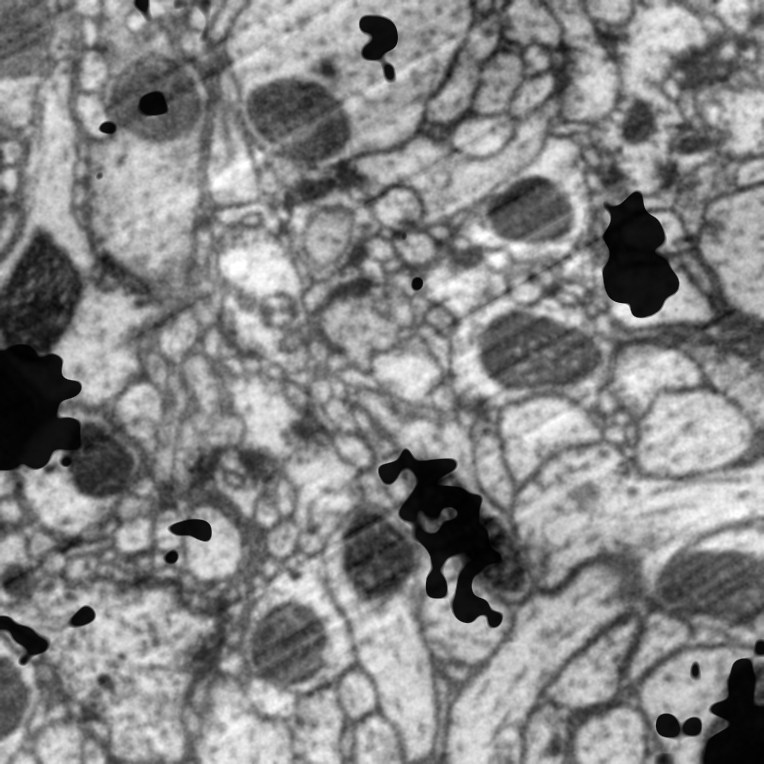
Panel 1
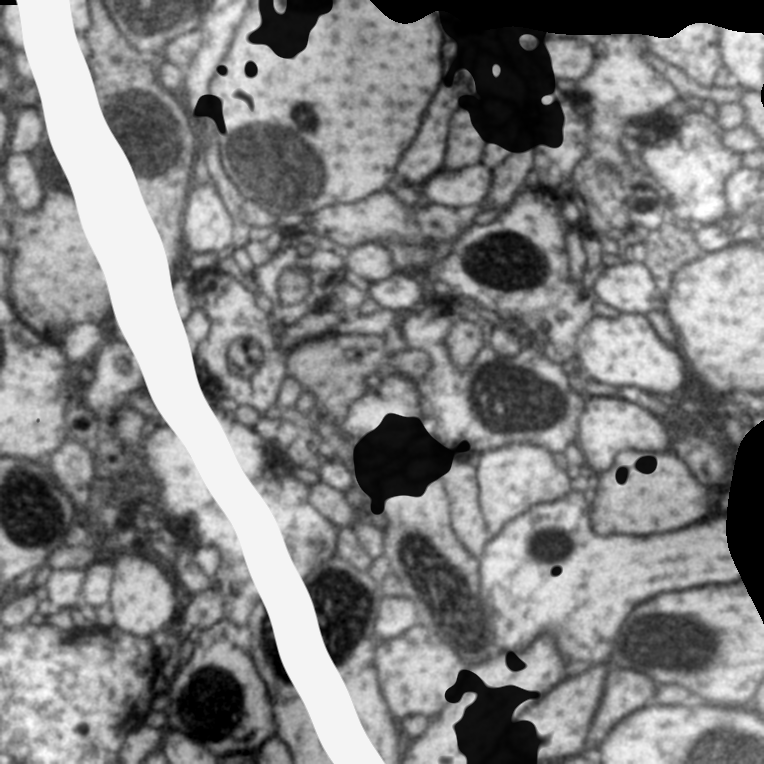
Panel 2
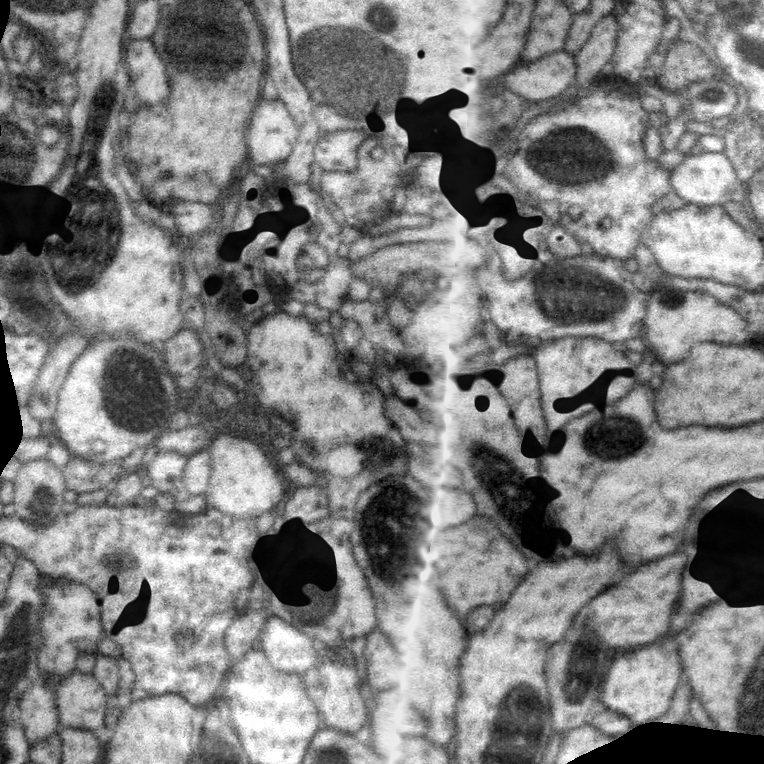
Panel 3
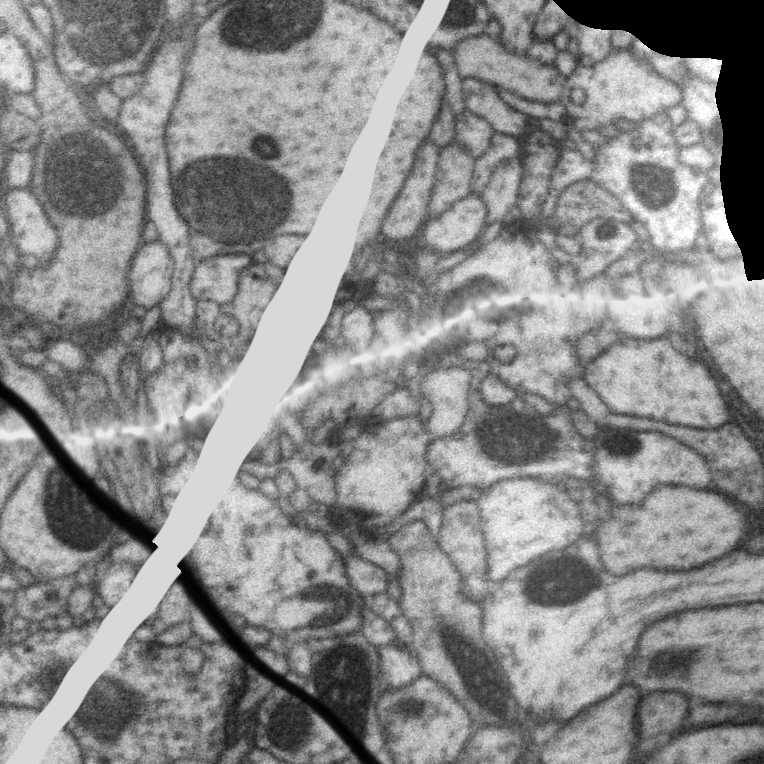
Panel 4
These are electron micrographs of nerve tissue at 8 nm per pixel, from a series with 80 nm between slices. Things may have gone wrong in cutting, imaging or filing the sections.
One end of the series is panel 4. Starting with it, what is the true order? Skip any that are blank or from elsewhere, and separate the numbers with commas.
4, 3, 2, 1

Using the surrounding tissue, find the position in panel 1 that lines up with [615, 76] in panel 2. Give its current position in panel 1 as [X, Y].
[649, 17]

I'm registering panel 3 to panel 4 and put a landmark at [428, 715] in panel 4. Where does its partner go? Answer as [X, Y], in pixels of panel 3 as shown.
[477, 558]

